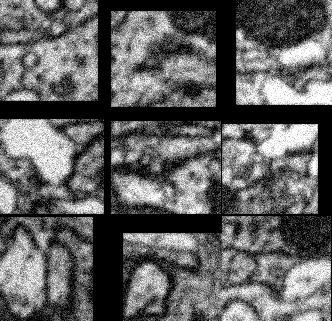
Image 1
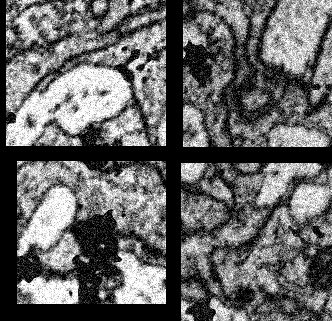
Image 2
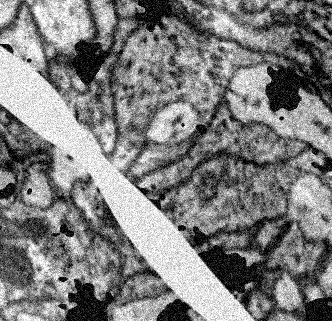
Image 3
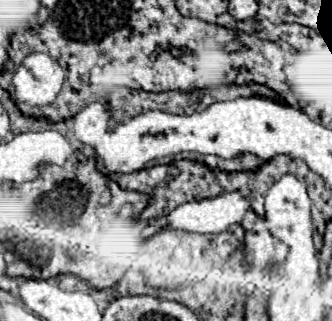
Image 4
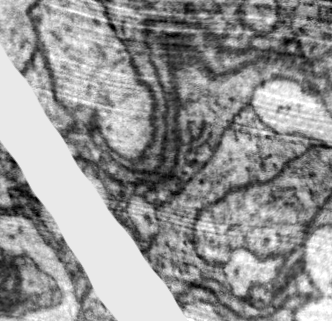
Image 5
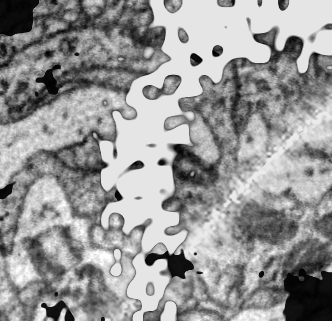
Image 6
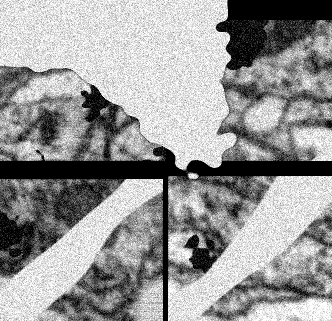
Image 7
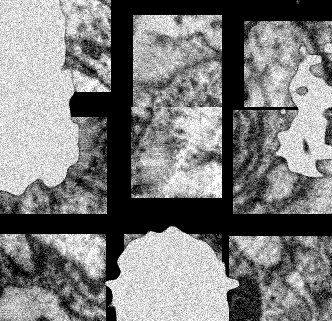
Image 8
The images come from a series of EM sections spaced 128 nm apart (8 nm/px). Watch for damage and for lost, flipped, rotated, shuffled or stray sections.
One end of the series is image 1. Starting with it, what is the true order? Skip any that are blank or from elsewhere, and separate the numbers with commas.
1, 7, 4, 6, 3, 2, 8, 5

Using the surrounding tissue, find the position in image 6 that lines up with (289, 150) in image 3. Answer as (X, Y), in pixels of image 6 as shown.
(66, 157)

